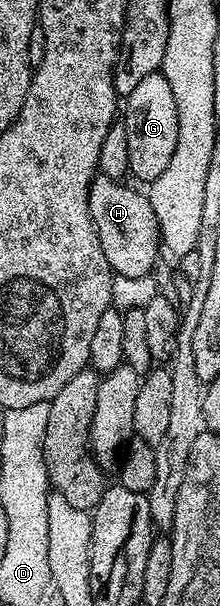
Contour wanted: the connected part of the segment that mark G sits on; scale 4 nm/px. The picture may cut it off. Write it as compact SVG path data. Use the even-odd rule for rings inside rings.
M161 72L148 75L132 87L132 91L124 98L124 124L128 131L128 167L130 168L129 176L135 177L138 181L149 183L155 181L164 170L162 165L168 165L172 159L172 151L176 151L176 99L172 99L172 87L162 77Z

